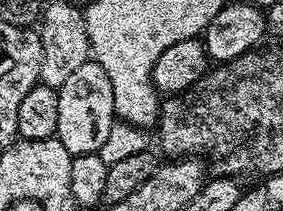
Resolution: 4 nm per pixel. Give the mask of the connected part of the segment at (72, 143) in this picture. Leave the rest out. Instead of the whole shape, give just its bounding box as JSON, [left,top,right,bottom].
[55,61,117,156]

